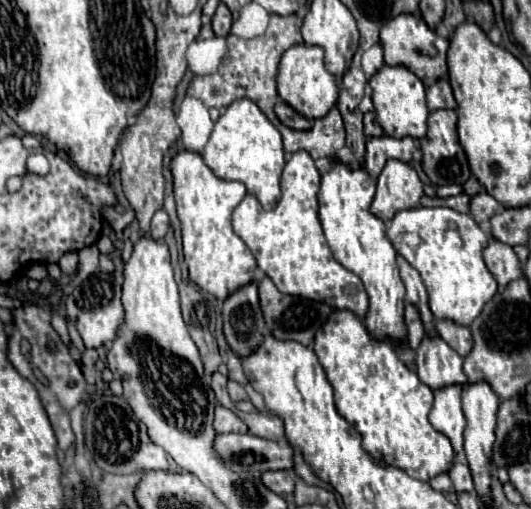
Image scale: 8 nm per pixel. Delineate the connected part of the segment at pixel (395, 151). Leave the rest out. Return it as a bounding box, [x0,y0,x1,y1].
[365,136,415,178]

